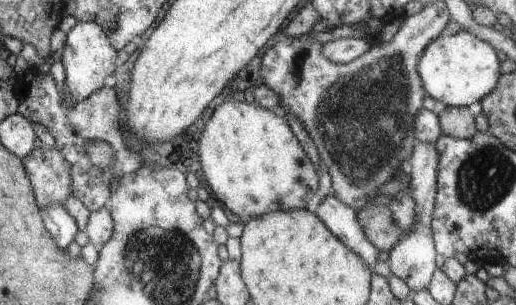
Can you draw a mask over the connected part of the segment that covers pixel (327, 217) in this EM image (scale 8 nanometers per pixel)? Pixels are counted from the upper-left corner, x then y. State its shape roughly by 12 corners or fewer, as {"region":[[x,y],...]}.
{"region":[[333,195],[315,214],[371,270],[385,253],[365,236],[355,210]]}

